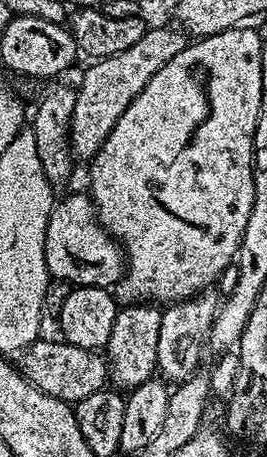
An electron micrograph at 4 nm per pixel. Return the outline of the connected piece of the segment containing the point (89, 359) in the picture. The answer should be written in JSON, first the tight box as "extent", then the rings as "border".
{"extent":[18,337,110,405],"border":[[[41,337],[26,345],[18,355],[20,375],[26,377],[30,385],[42,389],[42,393],[58,397],[69,405],[80,403],[82,397],[90,397],[90,393],[105,390],[110,379],[107,358],[100,351],[78,349],[78,345],[70,345],[59,338],[56,339]]]}

